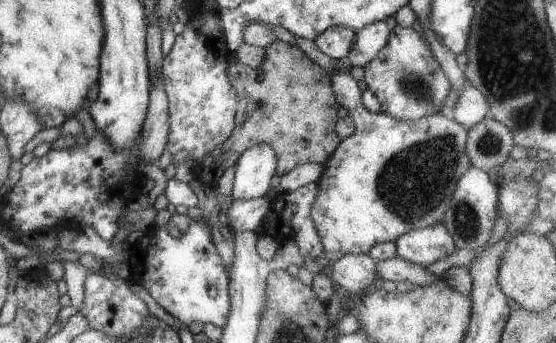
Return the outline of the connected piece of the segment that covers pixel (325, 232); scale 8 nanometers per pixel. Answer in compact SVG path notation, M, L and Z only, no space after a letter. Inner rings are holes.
M335 70L333 76L330 76L331 89L335 98L335 101L339 106L343 107L347 111L347 116L353 119L354 130L353 133L344 140L341 140L335 150L329 154L329 158L325 158L325 162L322 165L321 175L316 181L317 194L311 202L311 222L315 226L315 232L317 232L317 238L321 242L321 257L325 257L329 260L329 263L335 262L337 258L341 258L343 254L366 254L367 250L377 244L377 242L393 242L397 239L397 236L401 236L409 230L415 230L415 228L426 228L431 224L438 224L445 212L445 202L449 203L449 196L453 194L453 184L457 182L457 178L461 176L467 168L469 168L469 160L465 156L463 146L465 145L465 132L461 125L455 120L450 118L447 113L429 114L419 118L418 120L400 120L393 116L380 112L370 112L362 106L361 102L361 90L357 86L357 82L351 78L350 70Z

